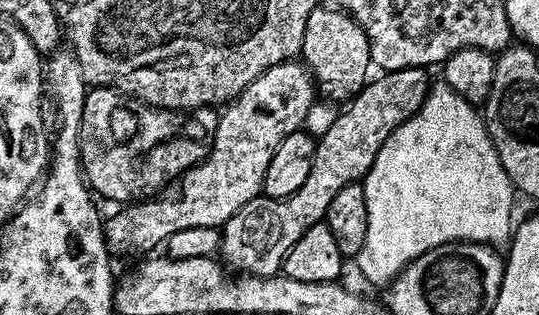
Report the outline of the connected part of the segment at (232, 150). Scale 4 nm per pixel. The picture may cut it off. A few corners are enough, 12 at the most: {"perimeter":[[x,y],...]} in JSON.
{"perimeter":[[297,60],[221,110],[210,154],[155,201],[104,221],[111,254],[150,255],[262,193],[316,102]]}

